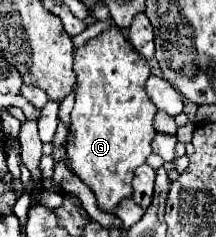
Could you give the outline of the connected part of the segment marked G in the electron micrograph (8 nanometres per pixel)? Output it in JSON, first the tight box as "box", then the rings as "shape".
{"box":[65,26,157,212],"shape":[[[111,26],[109,30],[91,38],[85,46],[79,46],[75,50],[73,72],[77,76],[77,90],[75,108],[71,112],[71,134],[65,150],[71,160],[73,172],[95,192],[99,208],[105,212],[113,212],[123,198],[133,196],[133,172],[137,166],[145,164],[147,156],[151,154],[151,140],[155,136],[153,116],[157,108],[151,104],[143,90],[147,78],[151,76],[151,68],[147,60],[135,52],[135,48],[123,36],[121,28]]]}

